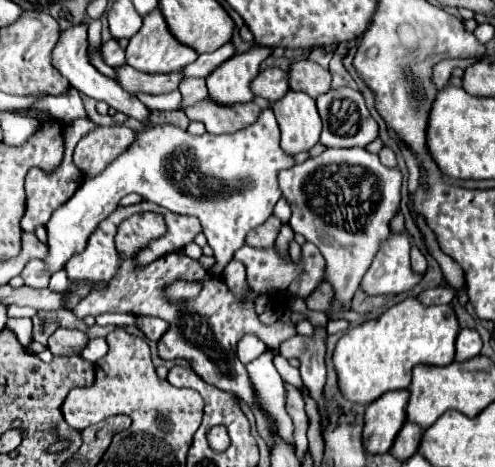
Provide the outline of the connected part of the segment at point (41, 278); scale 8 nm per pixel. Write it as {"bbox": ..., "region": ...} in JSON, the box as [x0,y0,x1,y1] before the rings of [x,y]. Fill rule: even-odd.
{"bbox":[21,260,51,288],"region":[[[33,260],[33,262],[29,262],[29,266],[25,266],[25,270],[21,272],[21,276],[23,276],[25,284],[31,286],[31,288],[47,288],[51,272],[49,272],[49,268],[47,268],[45,262]]]}

